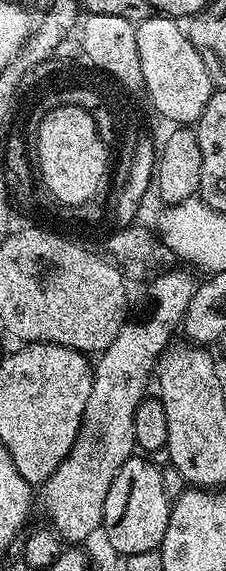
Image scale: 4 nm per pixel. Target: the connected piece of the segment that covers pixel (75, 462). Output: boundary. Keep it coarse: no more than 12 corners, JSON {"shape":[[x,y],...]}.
{"shape":[[151,280],[92,373],[80,436],[42,484],[68,545],[101,530],[134,413],[198,286]]}

